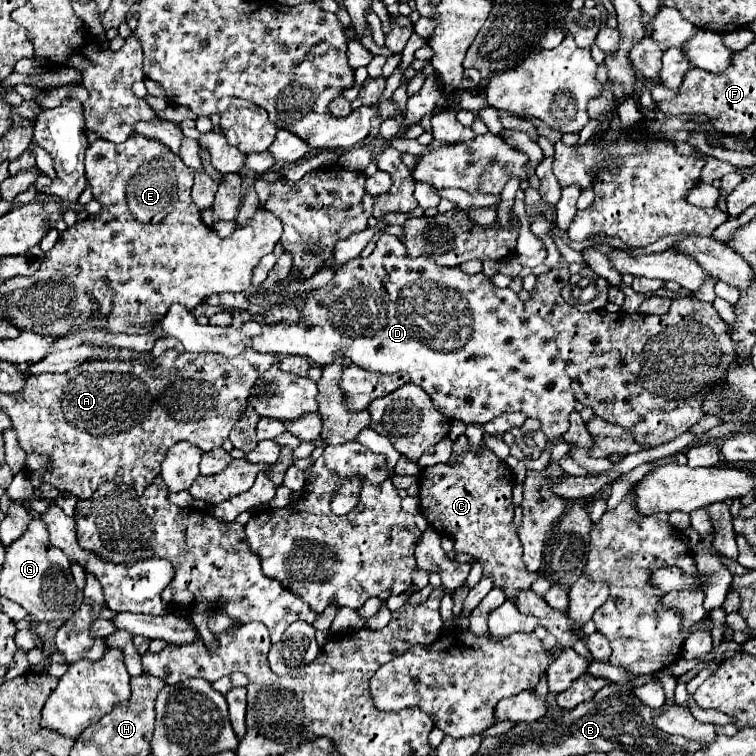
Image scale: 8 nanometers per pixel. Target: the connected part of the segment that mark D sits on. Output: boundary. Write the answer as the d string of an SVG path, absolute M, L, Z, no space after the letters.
M381 235L369 257L347 261L335 271L335 277L325 287L311 291L301 305L301 317L297 321L281 321L273 325L247 321L239 329L199 325L191 311L185 311L185 307L175 303L151 333L167 333L169 337L179 339L185 351L191 353L219 353L235 357L251 347L279 357L309 357L321 367L343 357L351 359L365 371L401 371L407 373L415 385L425 389L433 399L433 405L449 419L459 419L467 425L483 425L501 413L521 411L525 417L541 423L549 441L559 439L567 431L569 413L575 409L571 379L565 373L563 359L559 357L553 325L529 315L515 291L495 287L483 273L467 275L459 267L441 267L429 257L409 257L405 245L395 235Z

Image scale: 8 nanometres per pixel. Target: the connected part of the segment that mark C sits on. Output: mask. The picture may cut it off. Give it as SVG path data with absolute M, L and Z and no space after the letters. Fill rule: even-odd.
M463 435L455 445L449 463L437 463L431 467L421 469L419 473L419 505L425 515L425 519L431 523L431 527L447 535L455 541L455 553L469 553L483 565L483 575L491 575L493 583L503 589L503 593L513 599L517 591L527 591L535 579L541 577L541 573L529 573L523 563L523 547L517 537L517 531L513 529L513 473L511 469L493 453L493 451L479 451L473 453L467 445L467 437Z

